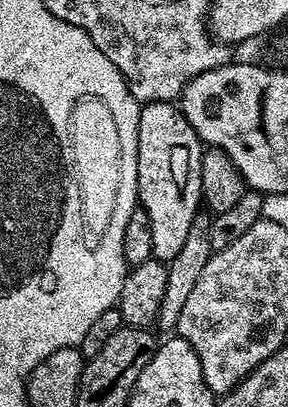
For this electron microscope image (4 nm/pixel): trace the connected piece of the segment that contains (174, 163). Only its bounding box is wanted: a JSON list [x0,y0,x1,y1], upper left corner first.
[137,102,203,263]

